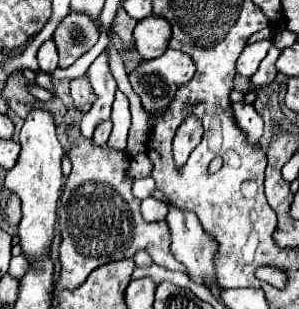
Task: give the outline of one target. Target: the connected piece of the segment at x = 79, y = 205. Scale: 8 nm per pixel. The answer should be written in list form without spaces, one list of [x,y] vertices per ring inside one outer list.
[[[69,128],[71,148],[67,156],[73,164],[73,170],[65,182],[63,194],[59,198],[59,228],[61,228],[61,278],[54,286],[54,292],[65,288],[77,288],[83,280],[99,266],[129,258],[137,250],[147,250],[157,266],[167,270],[187,272],[183,264],[171,254],[171,238],[165,222],[145,222],[139,204],[131,192],[133,180],[127,178],[129,156],[125,152],[111,152],[107,146],[93,146],[91,140],[85,140],[79,128]]]

